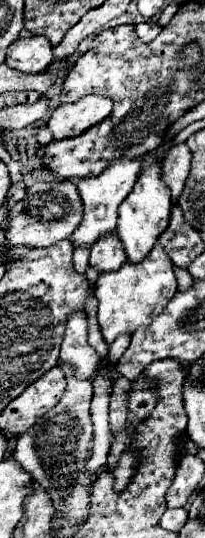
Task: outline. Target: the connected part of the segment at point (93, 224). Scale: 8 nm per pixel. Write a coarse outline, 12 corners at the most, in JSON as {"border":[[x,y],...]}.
{"border":[[141,159],[79,179],[83,221],[69,237],[91,247],[117,225]]}

